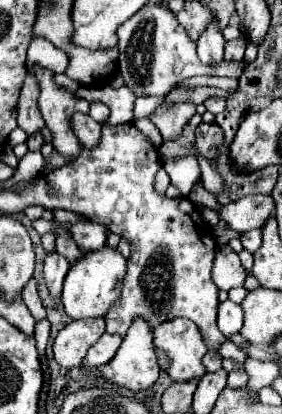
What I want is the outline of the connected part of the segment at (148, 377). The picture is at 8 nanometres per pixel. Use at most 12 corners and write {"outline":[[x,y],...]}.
{"outline":[[131,323],[117,355],[97,367],[131,391],[151,387],[159,363],[149,325]]}

